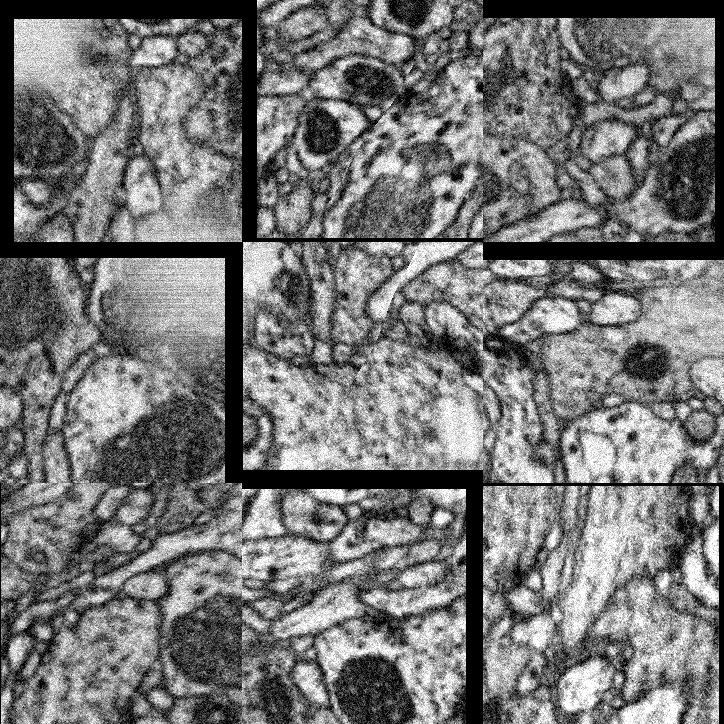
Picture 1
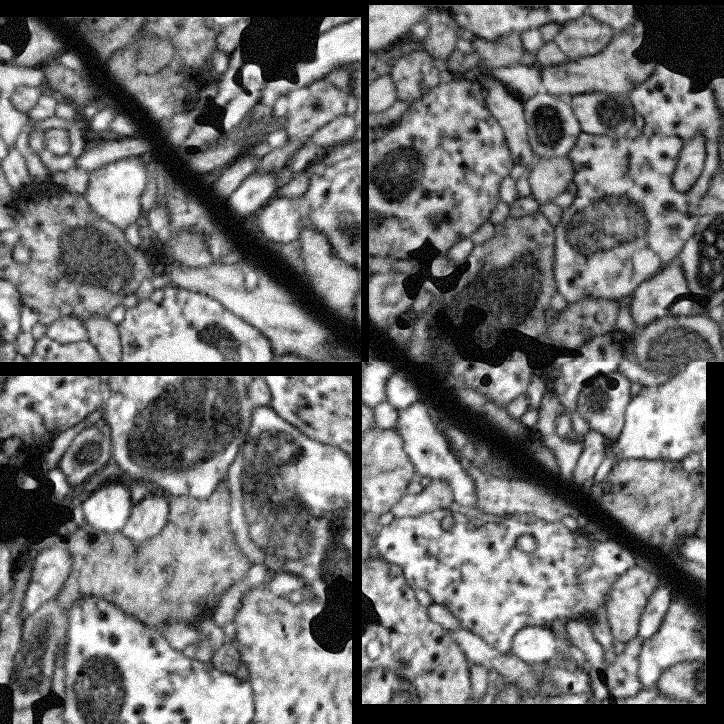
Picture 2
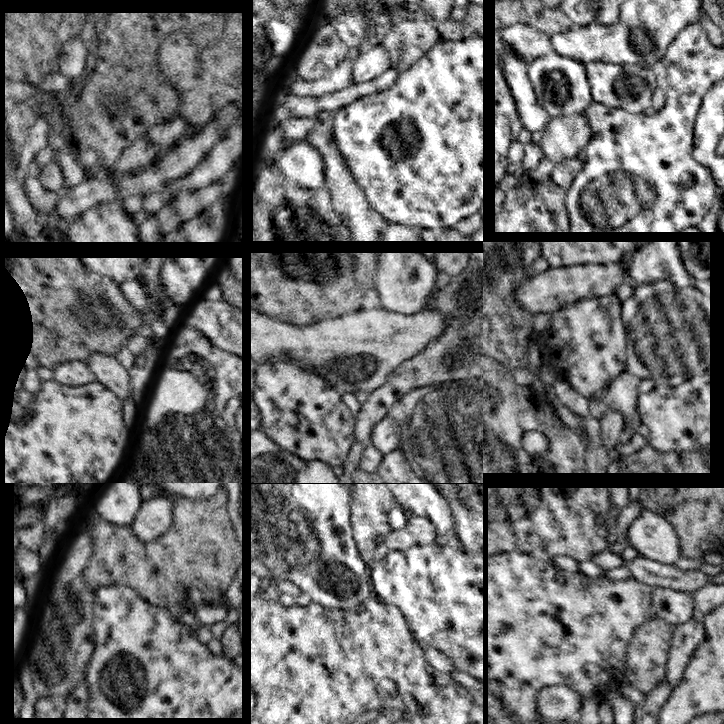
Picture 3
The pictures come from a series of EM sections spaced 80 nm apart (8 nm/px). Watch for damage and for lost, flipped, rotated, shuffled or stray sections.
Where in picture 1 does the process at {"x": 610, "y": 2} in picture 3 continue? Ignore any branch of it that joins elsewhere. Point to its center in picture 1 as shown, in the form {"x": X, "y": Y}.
{"x": 361, "y": 38}

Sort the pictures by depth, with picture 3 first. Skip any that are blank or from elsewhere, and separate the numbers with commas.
3, 2, 1

